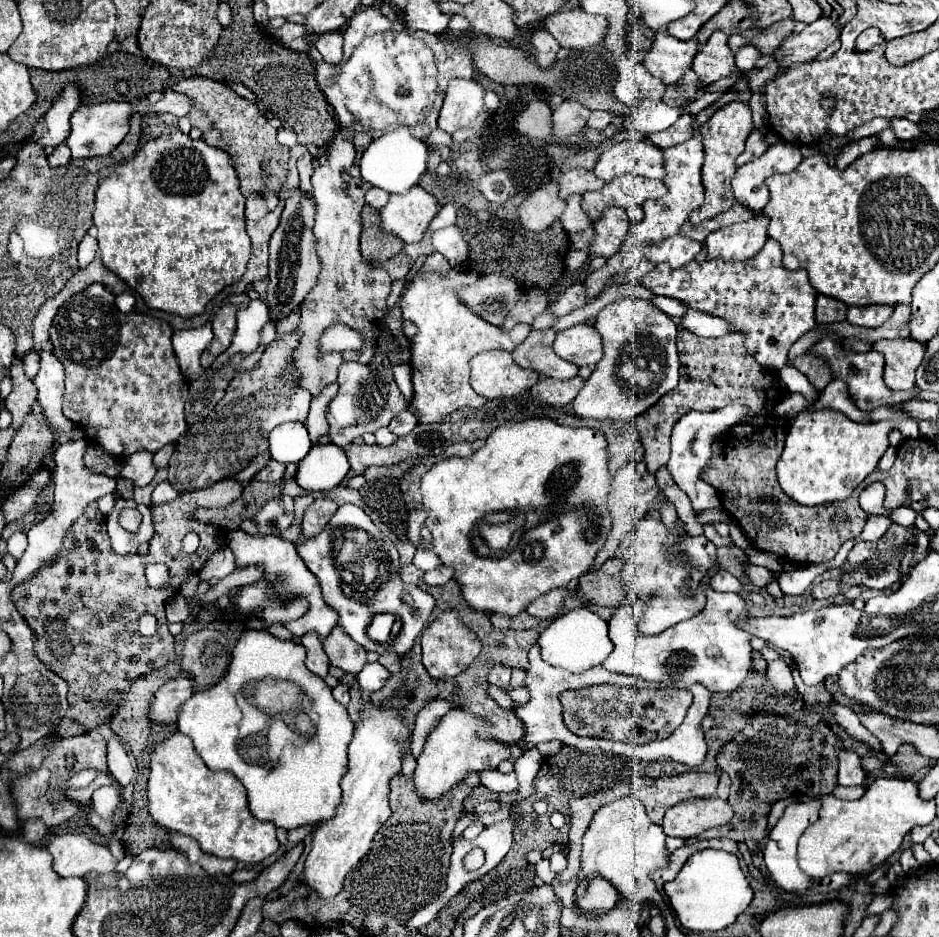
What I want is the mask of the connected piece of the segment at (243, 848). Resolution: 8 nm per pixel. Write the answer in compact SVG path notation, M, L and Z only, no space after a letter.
M175 732L151 754L149 772L149 814L163 828L195 838L203 852L233 858L245 864L259 864L279 850L275 824L261 824L247 808L243 784L229 772L209 770L195 752L191 738Z

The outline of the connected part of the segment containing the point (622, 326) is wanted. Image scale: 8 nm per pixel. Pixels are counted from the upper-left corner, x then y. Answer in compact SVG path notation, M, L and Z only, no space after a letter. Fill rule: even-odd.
M625 298L621 302L613 302L605 306L597 318L595 328L601 334L603 342L603 358L597 362L591 376L585 380L585 386L571 402L573 412L579 418L593 420L623 420L627 426L651 408L663 394L673 390L679 382L679 358L675 348L677 324L663 312L659 312L649 300ZM649 336L655 342L657 350L663 356L663 362L641 360L641 344L639 338Z

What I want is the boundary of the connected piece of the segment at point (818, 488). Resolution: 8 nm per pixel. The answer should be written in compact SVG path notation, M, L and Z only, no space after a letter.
M837 410L797 414L789 426L785 448L777 462L777 480L781 490L803 506L835 504L847 500L853 490L877 468L881 456L889 448L887 434L893 428L898 429L904 439L920 436L918 422L908 418L859 424Z

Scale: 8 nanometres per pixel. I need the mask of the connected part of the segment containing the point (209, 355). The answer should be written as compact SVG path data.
M225 304L225 306L221 306L221 310L215 315L212 321L213 342L207 346L207 350L203 352L203 358L201 358L203 368L211 368L215 358L221 352L225 352L225 348L231 344L231 336L235 332L235 314L237 314L237 310L239 308L235 308L231 304Z

